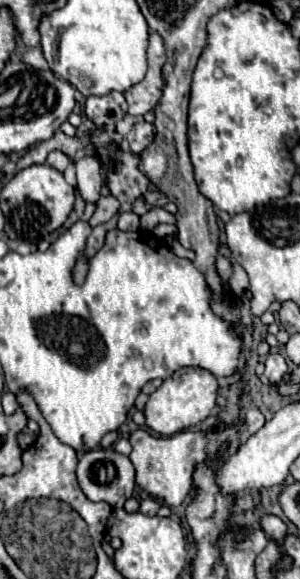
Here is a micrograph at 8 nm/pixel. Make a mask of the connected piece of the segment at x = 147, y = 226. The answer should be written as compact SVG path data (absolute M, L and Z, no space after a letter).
M156 207L140 216L140 228L143 231L152 231L157 225L170 222L174 224L174 216L162 208Z

